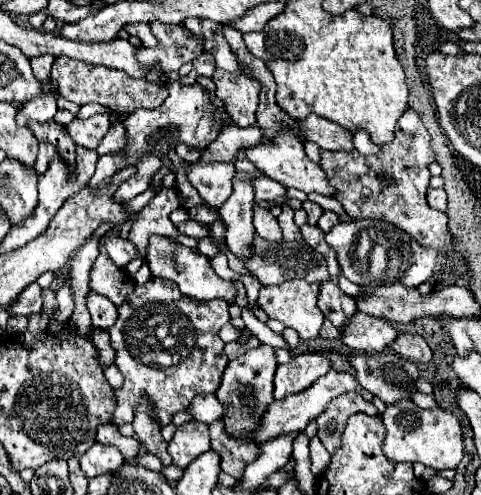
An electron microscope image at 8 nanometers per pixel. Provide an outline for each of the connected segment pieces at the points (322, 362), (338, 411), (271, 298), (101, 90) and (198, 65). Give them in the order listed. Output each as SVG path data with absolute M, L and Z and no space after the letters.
M306 352L280 364L274 376L274 398L280 400L288 394L296 394L314 384L320 376L332 370L332 362L318 352Z
M346 392L346 394L340 394L338 398L334 398L326 406L326 410L316 418L316 422L318 422L316 436L320 438L320 442L324 444L324 448L328 450L330 456L340 448L340 438L342 438L346 420L354 412L364 412L369 416L378 414L376 406L372 402L366 402L358 392Z
M288 280L280 286L264 286L260 290L260 298L258 298L258 306L270 316L280 320L284 326L294 328L302 340L312 340L318 336L322 322L324 322L324 314L320 312L316 300L318 300L318 292L320 292L320 284L310 284L306 280Z
M60 56L52 64L52 80L56 80L56 88L60 96L66 100L76 100L78 104L98 102L106 104L114 112L130 114L136 108L158 108L168 98L168 88L148 80L132 80L132 77L120 70L109 69L102 65L88 64L78 60Z
M202 52L198 56L198 60L194 60L192 64L194 64L194 70L202 76L212 76L212 72L214 72L214 58L210 52Z

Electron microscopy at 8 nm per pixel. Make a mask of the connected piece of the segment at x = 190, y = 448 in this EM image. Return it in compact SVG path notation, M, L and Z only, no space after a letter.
M190 420L176 428L174 438L168 442L168 452L172 462L182 470L200 454L210 450L208 426L198 420Z

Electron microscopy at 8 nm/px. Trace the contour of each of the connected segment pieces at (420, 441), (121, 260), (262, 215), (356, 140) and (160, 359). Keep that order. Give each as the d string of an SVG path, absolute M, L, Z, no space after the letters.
M402 400L398 404L386 406L386 412L382 414L384 426L386 426L386 438L384 438L384 454L392 462L422 462L434 470L444 468L456 468L462 460L462 430L460 422L454 414L432 408L424 410L416 406L410 400Z
M104 236L104 242L106 242L108 256L120 268L124 268L128 262L132 262L138 256L136 244L132 244L130 240L122 240L118 236Z
M254 204L254 228L260 238L276 240L276 242L282 240L282 232L276 218L270 214L268 208L262 208L258 204Z
M362 129L352 133L352 141L355 149L366 156L377 154L380 150L380 147L371 141L369 134Z
M152 276L126 296L118 308L116 324L108 330L112 348L116 350L116 366L124 376L124 386L116 390L116 426L132 422L134 406L142 394L154 404L154 420L166 426L172 414L184 410L196 394L216 392L228 364L224 342L218 336L218 330L230 320L228 308L226 300L192 300L172 280L158 276Z

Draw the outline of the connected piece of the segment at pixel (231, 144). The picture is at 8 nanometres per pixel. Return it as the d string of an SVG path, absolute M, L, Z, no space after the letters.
M228 124L222 134L202 152L200 160L194 164L212 164L212 162L228 162L234 164L238 152L244 146L256 146L264 140L264 132L260 126L238 128L236 124Z

